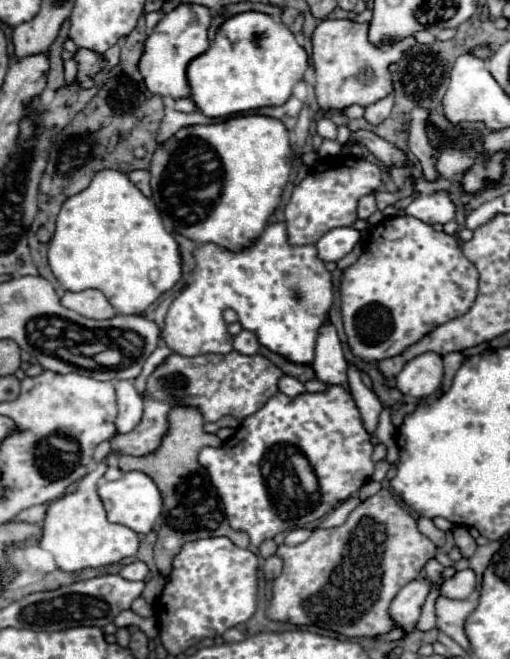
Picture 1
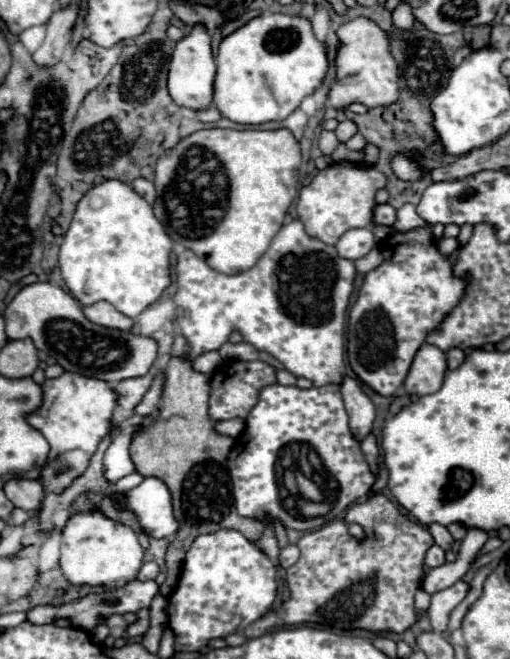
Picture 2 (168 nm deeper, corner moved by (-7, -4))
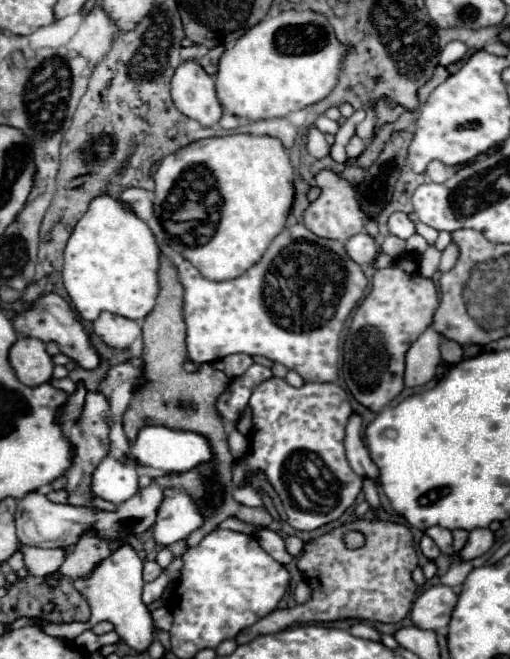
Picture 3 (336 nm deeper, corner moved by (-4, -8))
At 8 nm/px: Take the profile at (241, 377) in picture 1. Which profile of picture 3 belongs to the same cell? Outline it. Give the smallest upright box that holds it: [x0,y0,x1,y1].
[216,363,272,423]

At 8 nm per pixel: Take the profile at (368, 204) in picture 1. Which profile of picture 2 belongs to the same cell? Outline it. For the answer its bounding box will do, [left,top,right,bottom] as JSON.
[373,203,397,227]

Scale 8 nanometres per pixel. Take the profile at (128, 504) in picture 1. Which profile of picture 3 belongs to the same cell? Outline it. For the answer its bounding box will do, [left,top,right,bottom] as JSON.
[152,489,202,545]

